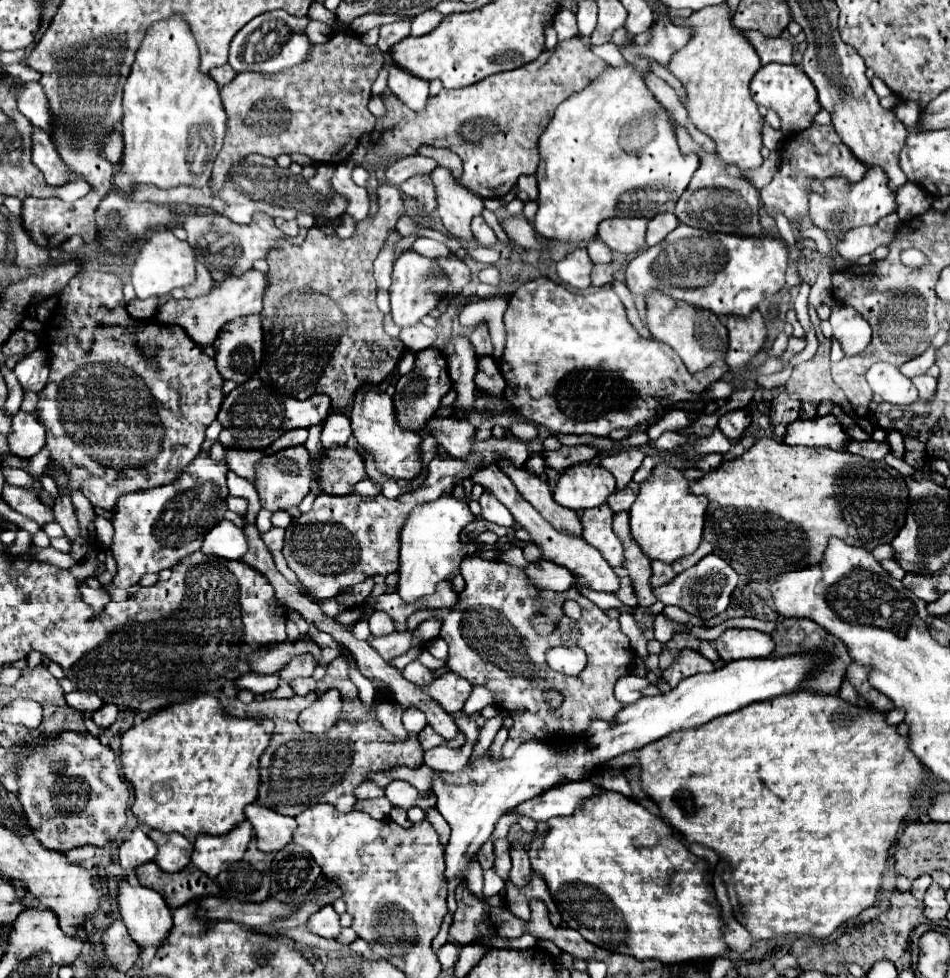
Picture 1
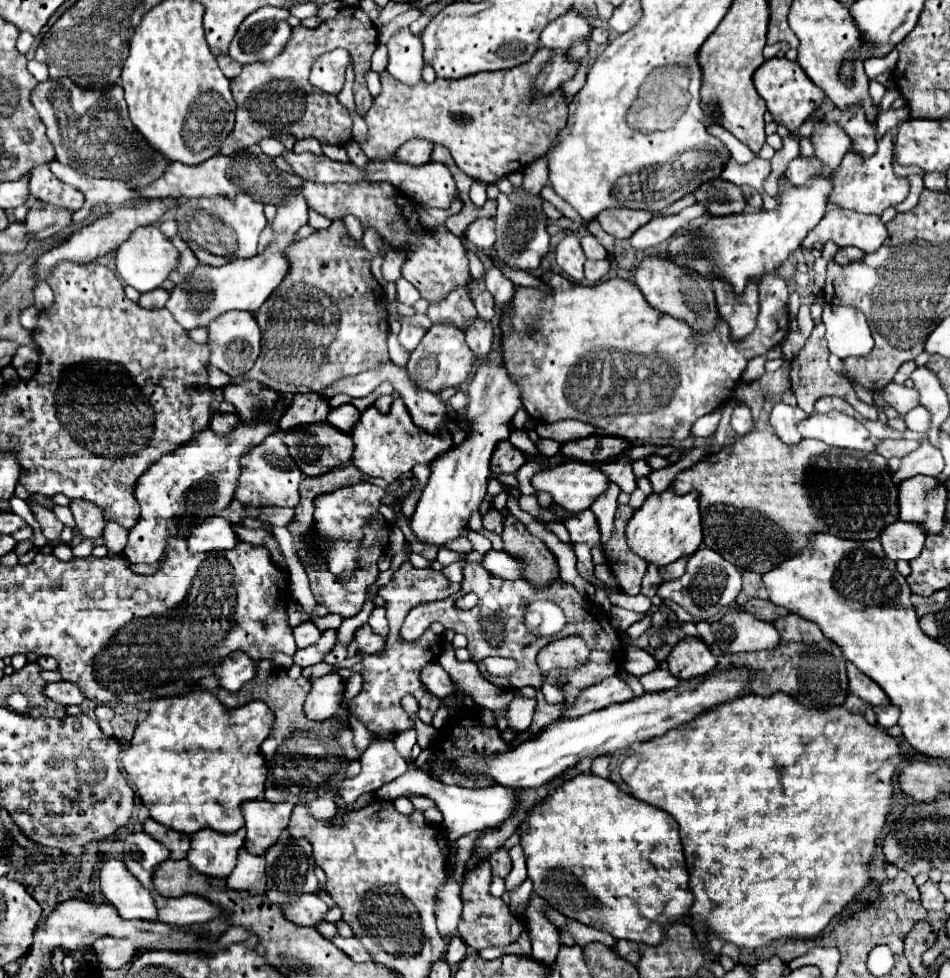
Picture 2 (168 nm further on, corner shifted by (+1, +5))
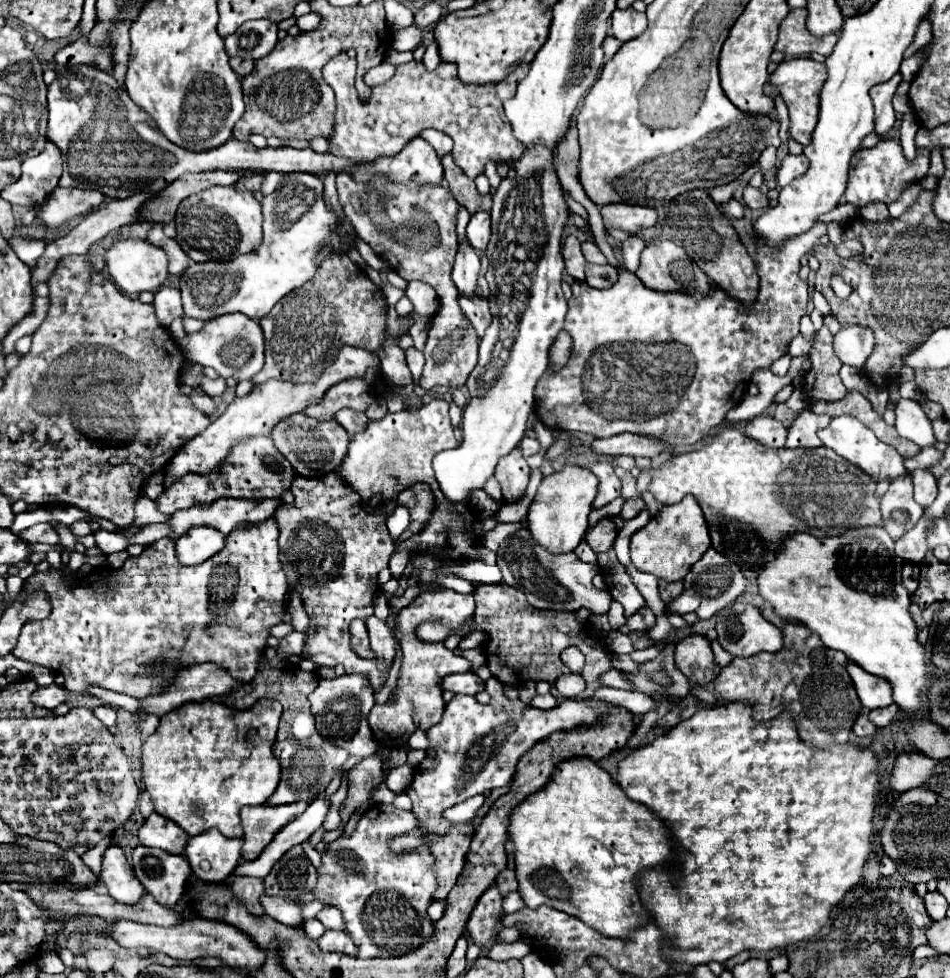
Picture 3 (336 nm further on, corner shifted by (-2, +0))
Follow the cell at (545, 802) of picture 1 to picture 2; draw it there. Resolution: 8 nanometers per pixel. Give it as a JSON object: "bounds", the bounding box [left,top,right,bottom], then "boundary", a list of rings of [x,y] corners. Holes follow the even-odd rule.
{"bounds":[376,766,516,842],"boundary":[[[410,766],[410,770],[406,774],[402,774],[400,778],[396,778],[394,782],[382,786],[380,790],[376,790],[378,798],[382,800],[396,800],[400,796],[406,796],[408,792],[420,794],[420,796],[428,796],[436,802],[436,806],[442,810],[444,814],[444,828],[448,834],[448,840],[456,842],[460,836],[474,832],[474,830],[486,830],[486,828],[494,828],[500,822],[504,822],[506,818],[512,816],[514,808],[516,808],[516,798],[514,792],[506,786],[492,786],[492,788],[484,788],[484,790],[470,790],[470,788],[460,788],[460,786],[444,786],[440,782],[436,782],[434,778],[430,778],[430,774],[422,772],[422,770],[414,770],[414,766]]]}

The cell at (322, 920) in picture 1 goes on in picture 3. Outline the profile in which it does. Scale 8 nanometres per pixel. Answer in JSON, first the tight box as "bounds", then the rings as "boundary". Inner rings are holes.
{"bounds":[261,895,303,927],"boundary":[[[269,895],[261,897],[261,905],[265,909],[267,915],[273,915],[273,919],[277,919],[279,923],[285,923],[289,927],[301,927],[303,925],[303,905],[295,903],[295,901],[285,901],[285,899],[273,899]]]}

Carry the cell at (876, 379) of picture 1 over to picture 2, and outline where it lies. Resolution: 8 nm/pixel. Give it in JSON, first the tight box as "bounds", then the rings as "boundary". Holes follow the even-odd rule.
{"bounds":[884,384,918,418],"boundary":[[[888,384],[884,388],[884,398],[898,412],[900,418],[904,418],[914,406],[918,406],[918,392],[900,384]]]}

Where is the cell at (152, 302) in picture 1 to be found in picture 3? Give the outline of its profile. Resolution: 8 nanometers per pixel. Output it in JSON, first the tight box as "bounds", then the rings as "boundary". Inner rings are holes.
{"bounds":[153,287,183,327],"boundary":[[[161,287],[161,291],[155,293],[153,307],[155,307],[157,319],[161,319],[161,325],[169,327],[169,323],[171,323],[175,317],[181,317],[181,315],[183,315],[179,289],[173,289],[173,287]]]}

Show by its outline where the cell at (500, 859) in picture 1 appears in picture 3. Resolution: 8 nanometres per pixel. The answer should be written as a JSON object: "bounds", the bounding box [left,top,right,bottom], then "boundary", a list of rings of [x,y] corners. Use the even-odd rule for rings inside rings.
{"bounds":[495,867,519,895],"boundary":[[[505,867],[505,869],[503,869],[499,875],[497,875],[495,883],[499,885],[499,891],[501,891],[501,895],[507,895],[509,891],[515,891],[515,889],[519,887],[513,867]]]}

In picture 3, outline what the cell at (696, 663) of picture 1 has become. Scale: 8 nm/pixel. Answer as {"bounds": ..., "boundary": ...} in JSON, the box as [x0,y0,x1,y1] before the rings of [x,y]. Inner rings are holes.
{"bounds":[675,635,715,687],"boundary":[[[689,635],[675,647],[677,669],[691,679],[693,685],[705,687],[715,679],[715,659],[711,643],[703,635]]]}

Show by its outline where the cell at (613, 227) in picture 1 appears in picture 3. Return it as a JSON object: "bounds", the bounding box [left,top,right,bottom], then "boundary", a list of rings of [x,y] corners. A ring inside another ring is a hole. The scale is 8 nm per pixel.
{"bounds":[601,205,657,235],"boundary":[[[605,205],[601,207],[601,215],[607,231],[621,229],[631,235],[639,233],[641,229],[653,227],[657,221],[655,209],[639,207],[639,205]]]}

